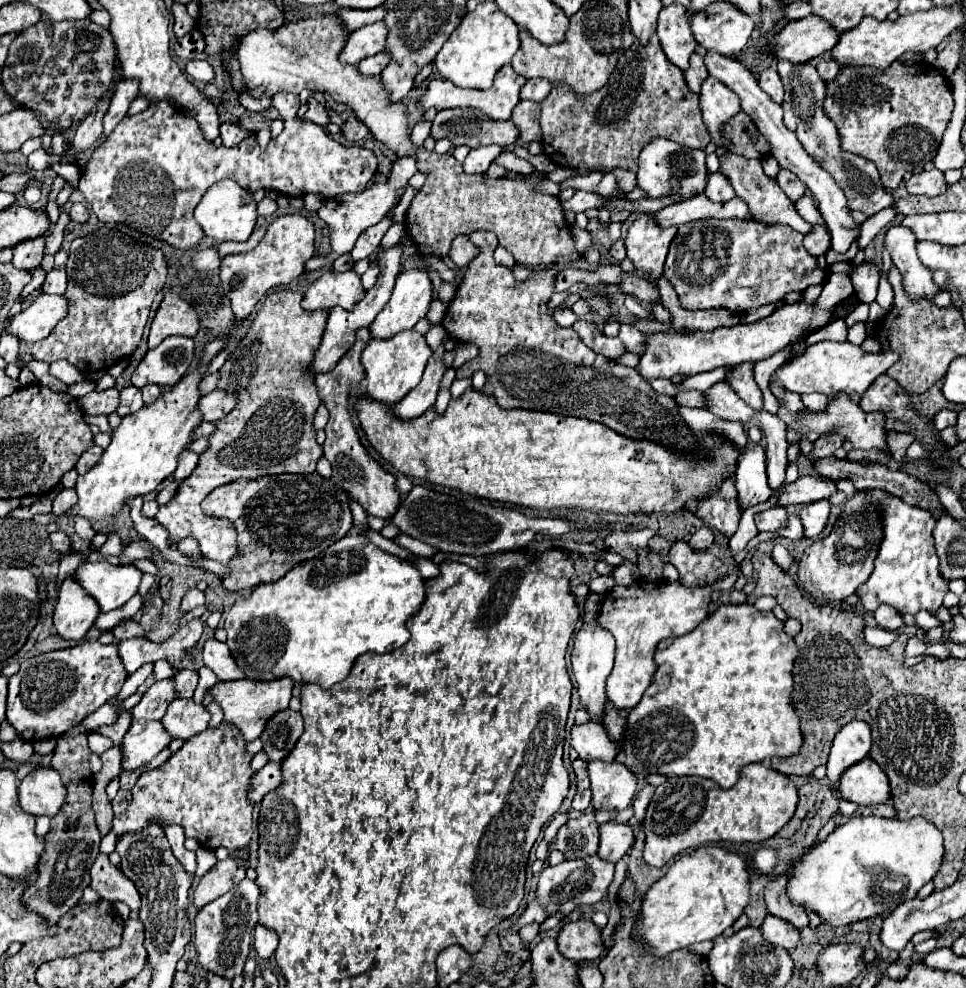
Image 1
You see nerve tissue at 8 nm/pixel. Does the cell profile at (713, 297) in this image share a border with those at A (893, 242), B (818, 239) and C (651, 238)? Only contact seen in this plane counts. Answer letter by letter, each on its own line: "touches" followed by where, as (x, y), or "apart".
A: apart
B: touches (807, 249)
C: touches (668, 250)

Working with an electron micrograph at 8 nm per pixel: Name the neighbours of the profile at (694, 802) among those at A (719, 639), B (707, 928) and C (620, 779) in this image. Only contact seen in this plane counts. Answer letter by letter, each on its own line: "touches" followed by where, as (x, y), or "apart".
A: touches (715, 780)
B: touches (702, 845)
C: apart

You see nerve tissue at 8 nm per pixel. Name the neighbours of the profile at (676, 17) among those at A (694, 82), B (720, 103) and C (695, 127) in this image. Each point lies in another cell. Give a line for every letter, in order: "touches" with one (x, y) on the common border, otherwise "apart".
A: touches (688, 61)
B: apart
C: touches (666, 55)

